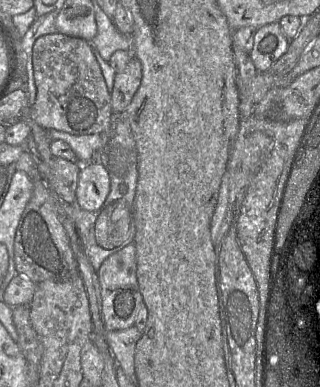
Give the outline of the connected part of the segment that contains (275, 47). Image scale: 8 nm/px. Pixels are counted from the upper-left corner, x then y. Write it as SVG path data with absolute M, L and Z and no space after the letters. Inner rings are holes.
M279 22L257 28L250 57L258 72L268 72L287 51L290 39L286 37Z

